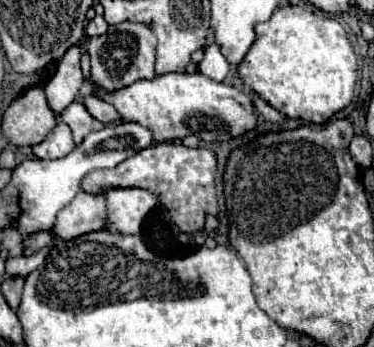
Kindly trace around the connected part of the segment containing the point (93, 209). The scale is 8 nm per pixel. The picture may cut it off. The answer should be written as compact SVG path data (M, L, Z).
M79 193L65 209L59 211L59 217L51 229L57 239L69 241L79 235L99 231L105 225L105 195Z

